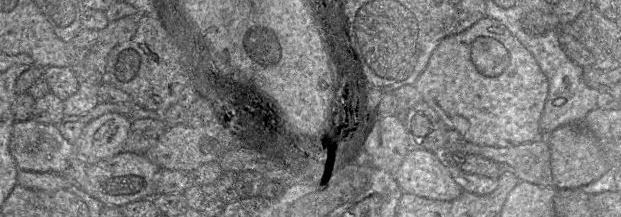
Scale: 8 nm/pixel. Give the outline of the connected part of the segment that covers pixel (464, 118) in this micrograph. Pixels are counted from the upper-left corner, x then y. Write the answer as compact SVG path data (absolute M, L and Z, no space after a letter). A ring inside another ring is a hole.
M485 16L463 32L442 39L414 86L447 127L457 130L467 142L514 147L542 136L539 123L548 96L547 77L530 51L496 19Z

